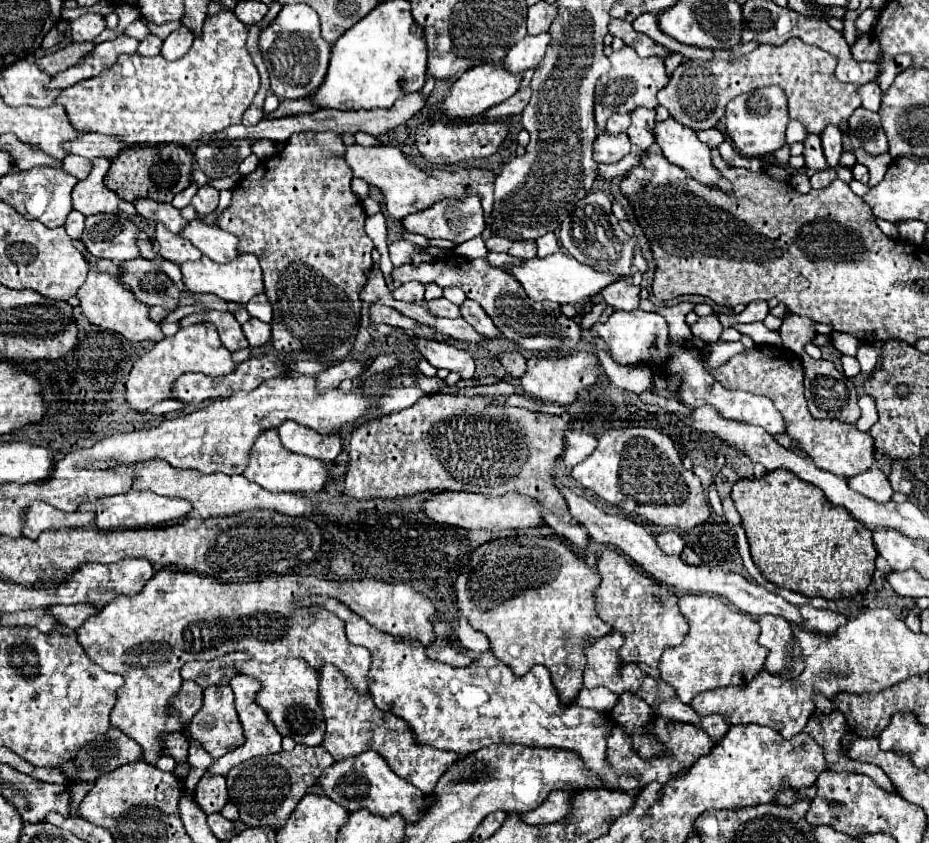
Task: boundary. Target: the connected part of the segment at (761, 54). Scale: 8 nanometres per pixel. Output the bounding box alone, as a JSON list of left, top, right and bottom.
[658,37,862,133]

